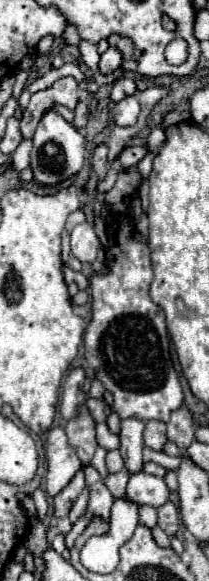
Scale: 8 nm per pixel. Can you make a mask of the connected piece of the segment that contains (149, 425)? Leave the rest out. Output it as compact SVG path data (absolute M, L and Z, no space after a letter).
M147 421L145 423L145 431L143 431L143 439L145 439L145 445L149 449L161 451L163 443L167 441L167 437L165 437L165 423L163 421Z

